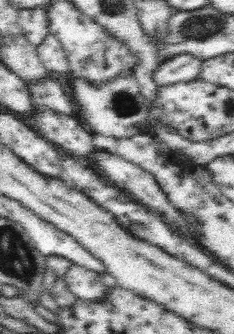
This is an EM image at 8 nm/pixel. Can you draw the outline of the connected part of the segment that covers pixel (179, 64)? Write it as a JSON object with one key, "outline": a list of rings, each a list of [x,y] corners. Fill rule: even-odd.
{"outline":[[[190,53],[174,54],[158,66],[154,72],[155,81],[160,87],[195,81],[201,76],[203,60]]]}

